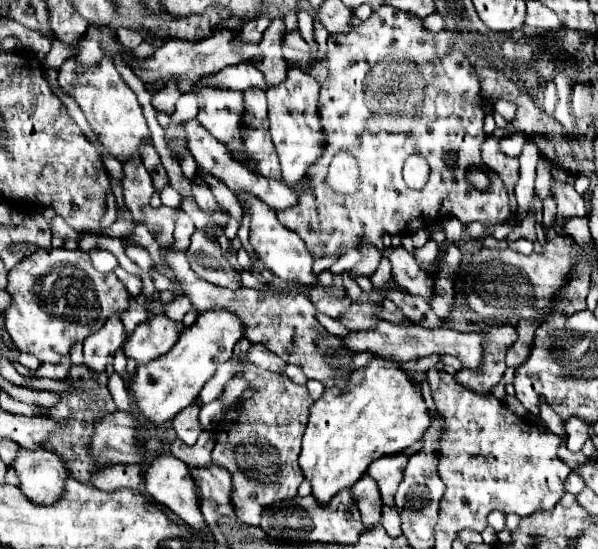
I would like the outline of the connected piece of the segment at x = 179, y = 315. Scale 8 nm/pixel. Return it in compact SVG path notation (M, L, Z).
M178 296L178 298L174 298L170 304L166 304L164 314L166 314L168 318L180 322L190 310L194 310L194 308L192 308L192 304L188 304L188 298L186 298L186 296Z

